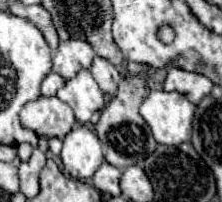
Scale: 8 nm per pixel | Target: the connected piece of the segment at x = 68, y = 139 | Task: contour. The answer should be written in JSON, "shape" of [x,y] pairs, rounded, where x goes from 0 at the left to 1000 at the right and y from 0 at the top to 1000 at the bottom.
{"shape":[[[383,614],[338,624],[284,683],[275,792],[284,792],[293,842],[329,881],[347,881],[347,891],[410,881],[428,861],[428,842],[464,802],[455,703],[446,703],[437,663],[401,624],[383,624]]]}

